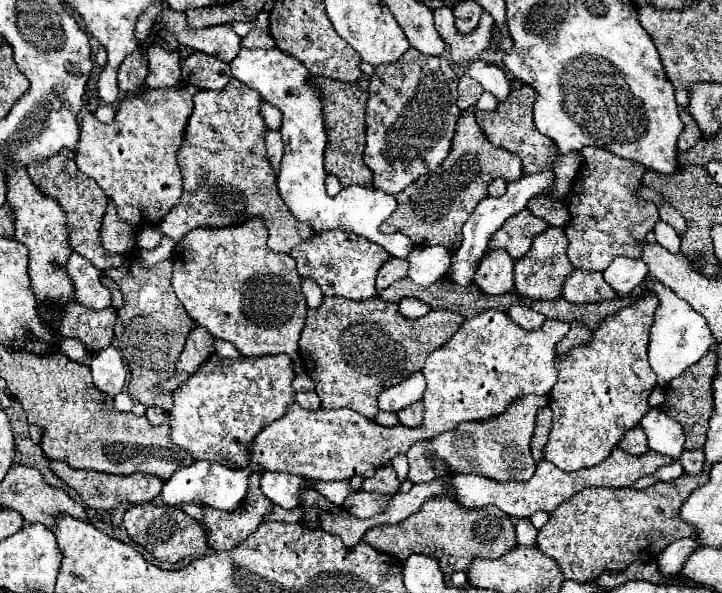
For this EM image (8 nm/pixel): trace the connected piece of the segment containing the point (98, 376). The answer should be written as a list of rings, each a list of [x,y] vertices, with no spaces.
[[[108,346],[94,354],[94,360],[90,364],[92,378],[98,390],[116,396],[122,392],[124,380],[126,380],[126,370],[121,353],[113,346]]]

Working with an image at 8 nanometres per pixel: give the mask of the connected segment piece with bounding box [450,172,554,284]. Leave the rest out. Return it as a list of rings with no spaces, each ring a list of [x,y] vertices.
[[[540,172],[540,174],[530,174],[530,176],[526,176],[526,178],[520,178],[520,180],[516,180],[516,182],[510,182],[508,184],[508,190],[506,190],[506,194],[502,196],[502,198],[492,198],[492,196],[488,196],[488,198],[484,198],[478,206],[476,206],[476,210],[472,212],[472,216],[466,220],[466,224],[464,224],[464,242],[462,242],[462,246],[458,248],[458,252],[452,256],[452,268],[450,268],[450,278],[454,280],[454,282],[458,282],[458,284],[470,284],[472,282],[472,278],[474,278],[474,272],[476,272],[476,268],[478,268],[478,262],[480,262],[480,258],[486,254],[486,250],[488,250],[488,242],[490,242],[490,238],[492,238],[492,234],[496,232],[496,230],[500,230],[502,228],[502,224],[510,218],[510,216],[514,216],[516,212],[520,212],[526,204],[528,204],[528,200],[530,198],[534,198],[534,196],[540,196],[542,192],[546,192],[548,188],[550,188],[550,184],[552,184],[552,172]]]

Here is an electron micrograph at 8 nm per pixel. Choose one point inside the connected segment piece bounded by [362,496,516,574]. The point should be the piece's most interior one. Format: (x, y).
(442, 529)

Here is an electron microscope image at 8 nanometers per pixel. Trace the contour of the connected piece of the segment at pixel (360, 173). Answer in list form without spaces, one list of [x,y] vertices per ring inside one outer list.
[[[312,76],[310,84],[318,88],[320,100],[322,100],[322,110],[324,110],[324,124],[326,124],[326,134],[328,134],[328,144],[324,152],[324,168],[326,174],[334,174],[340,184],[352,186],[370,186],[372,184],[372,172],[364,164],[364,110],[366,110],[366,100],[368,92],[360,90],[358,84],[348,84],[348,82],[338,82],[330,80],[324,76]]]

